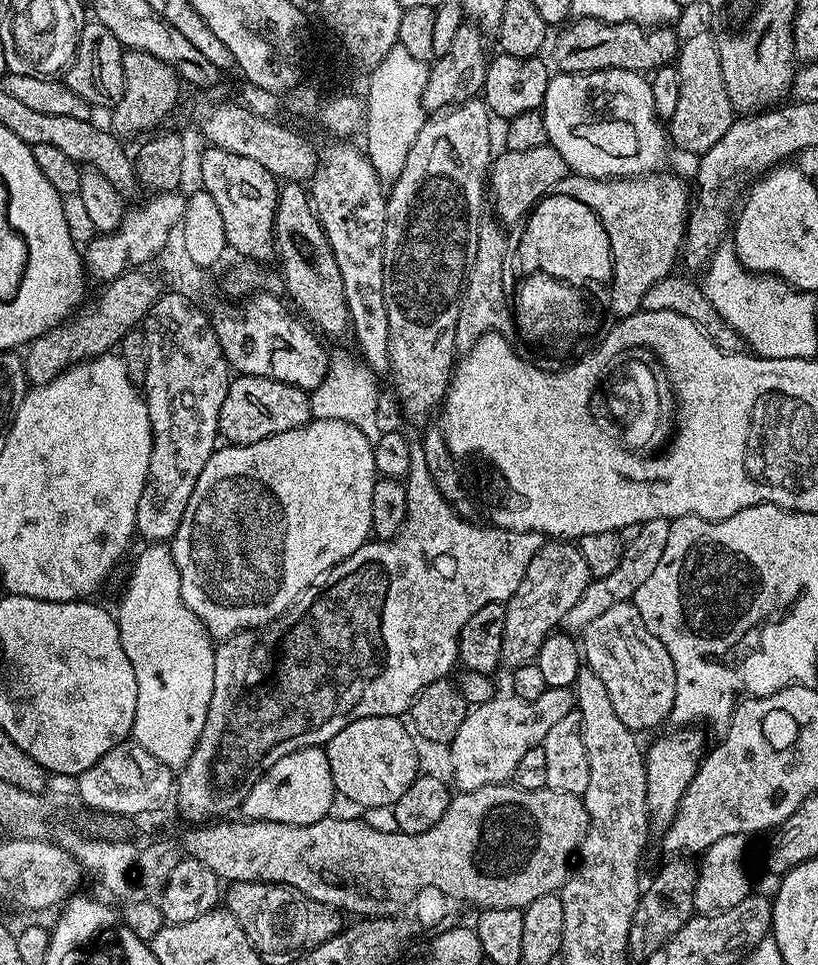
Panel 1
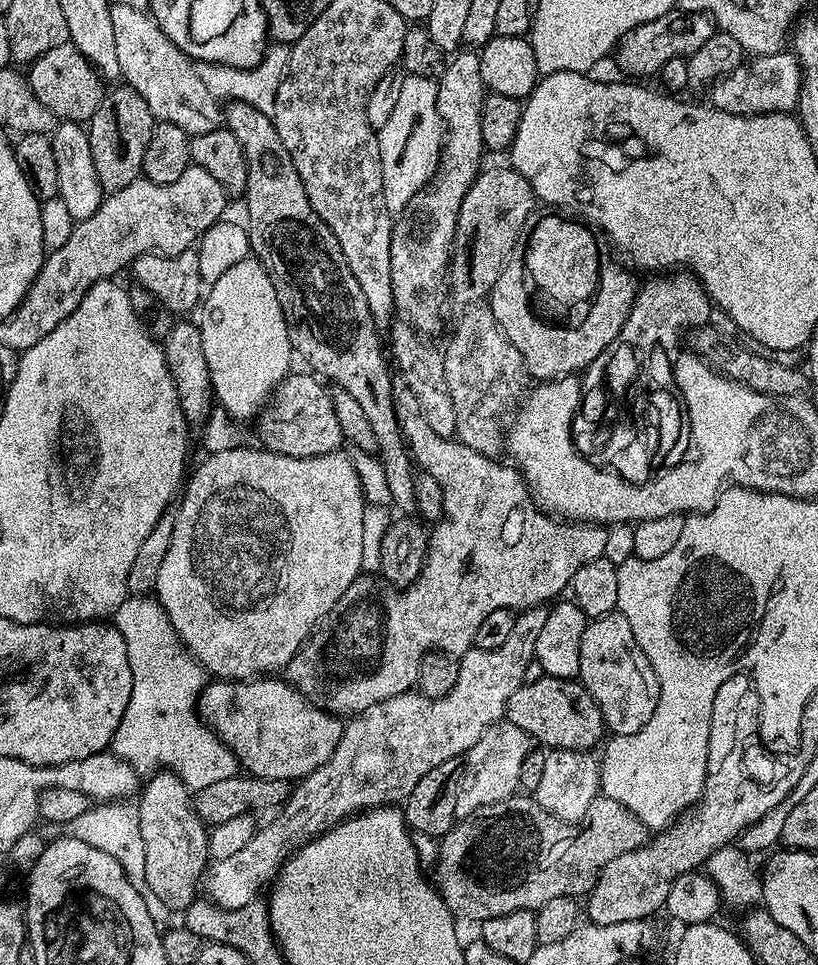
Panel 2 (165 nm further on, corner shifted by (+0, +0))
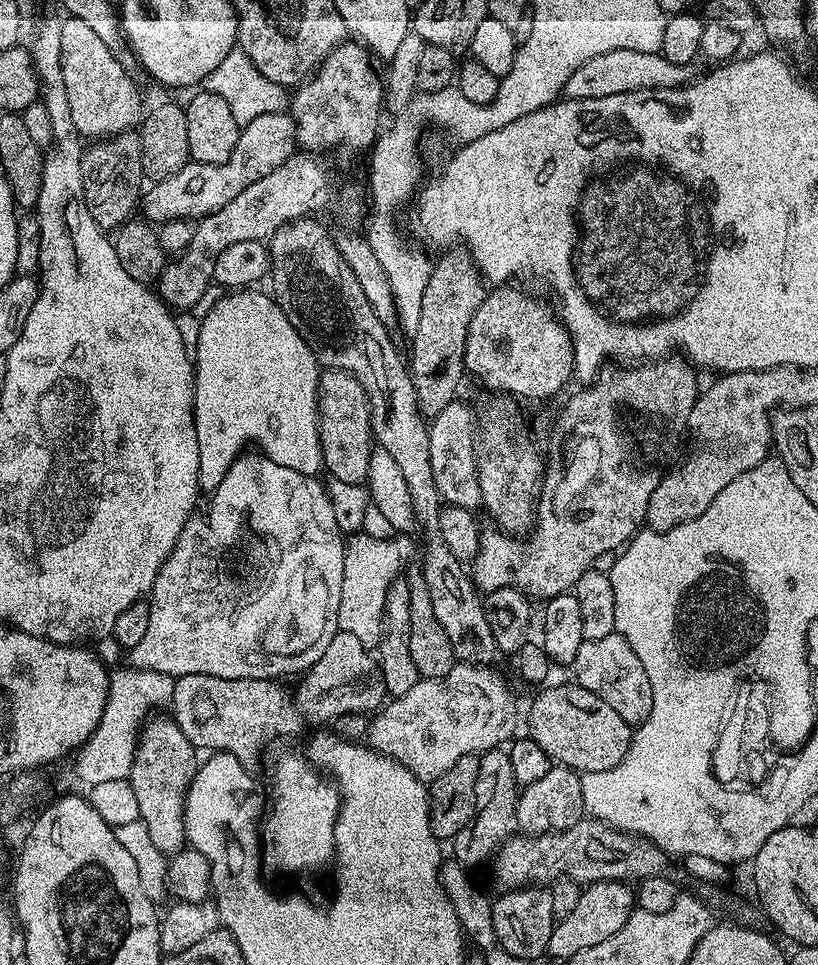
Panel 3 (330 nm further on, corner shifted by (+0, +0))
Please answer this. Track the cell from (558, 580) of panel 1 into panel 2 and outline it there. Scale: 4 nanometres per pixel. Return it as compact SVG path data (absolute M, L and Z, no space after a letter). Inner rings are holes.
M547 607L525 608L516 616L510 638L500 648L482 650L472 647L465 656L459 657L458 682L454 682L454 690L444 696L432 700L428 696L421 696L416 690L404 692L368 708L361 715L351 717L343 725L334 754L325 764L318 766L318 770L295 785L291 798L273 815L277 816L265 828L257 827L250 842L246 842L242 850L230 854L230 858L215 861L207 869L202 881L203 895L220 908L236 908L250 903L257 899L256 891L259 888L267 889L275 881L285 860L297 846L315 840L345 818L369 810L380 810L385 806L399 805L407 800L420 779L434 770L434 766L442 766L442 762L463 757L474 746L474 742L482 738L489 726L504 720L506 702L510 702L510 694L514 694L514 690L518 690L518 686L524 683L526 666L530 666L536 655L538 633L542 631L547 617Z

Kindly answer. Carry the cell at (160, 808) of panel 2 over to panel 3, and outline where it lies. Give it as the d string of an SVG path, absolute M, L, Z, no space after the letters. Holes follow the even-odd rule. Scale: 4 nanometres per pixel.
M171 718L149 719L140 729L136 753L132 759L132 773L128 776L135 797L138 798L139 820L146 824L150 839L160 852L175 854L185 847L184 835L184 795L188 792L188 783L196 776L198 750L188 741L186 734Z

